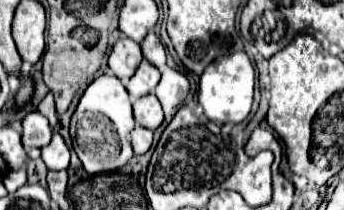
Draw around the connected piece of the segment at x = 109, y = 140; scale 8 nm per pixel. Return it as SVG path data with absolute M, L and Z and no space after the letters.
M100 75L98 79L94 79L84 91L70 123L72 145L86 173L98 175L98 173L120 171L134 155L130 145L132 129L134 129L132 103L122 81L112 75Z

